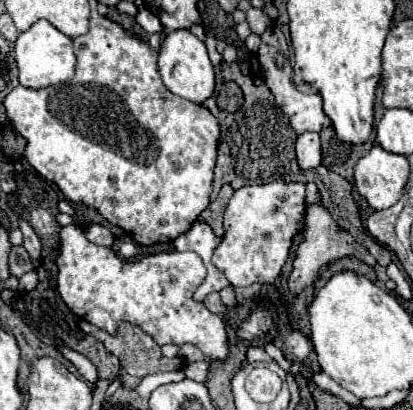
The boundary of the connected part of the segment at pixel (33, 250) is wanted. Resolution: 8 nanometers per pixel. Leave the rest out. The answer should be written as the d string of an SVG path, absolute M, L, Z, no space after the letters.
M20 218L19 225L22 234L24 234L24 248L28 250L28 254L30 254L32 262L34 262L34 266L38 266L38 264L41 263L41 241L38 240L36 232L32 230L32 226L30 226L30 224L27 221Z

